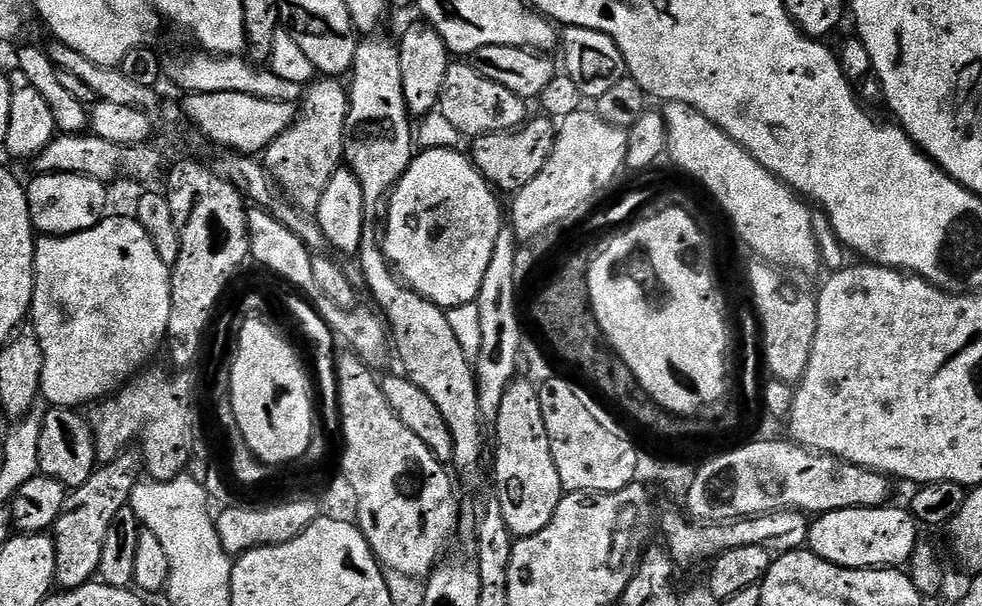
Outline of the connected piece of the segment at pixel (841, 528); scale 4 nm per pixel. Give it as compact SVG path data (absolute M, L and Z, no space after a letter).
M892 507L821 512L809 523L807 547L818 554L818 558L826 558L826 562L834 562L834 566L843 568L900 568L907 565L921 539L921 529L907 507Z

